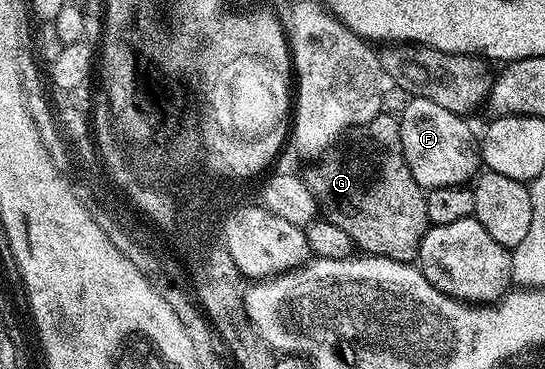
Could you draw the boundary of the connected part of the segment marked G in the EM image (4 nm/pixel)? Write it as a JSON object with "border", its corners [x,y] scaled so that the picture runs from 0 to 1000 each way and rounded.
{"border":[[[697,309],[692,320],[642,350],[628,388],[609,398],[580,442],[587,442],[580,455],[560,466],[560,485],[567,515],[578,528],[578,545],[585,550],[591,593],[611,612],[626,612],[626,623],[640,634],[657,675],[684,694],[705,694],[738,715],[752,715],[767,707],[769,669],[787,615],[787,580],[780,569],[783,526],[765,482],[758,482],[743,439],[730,312],[710,312]]]}

